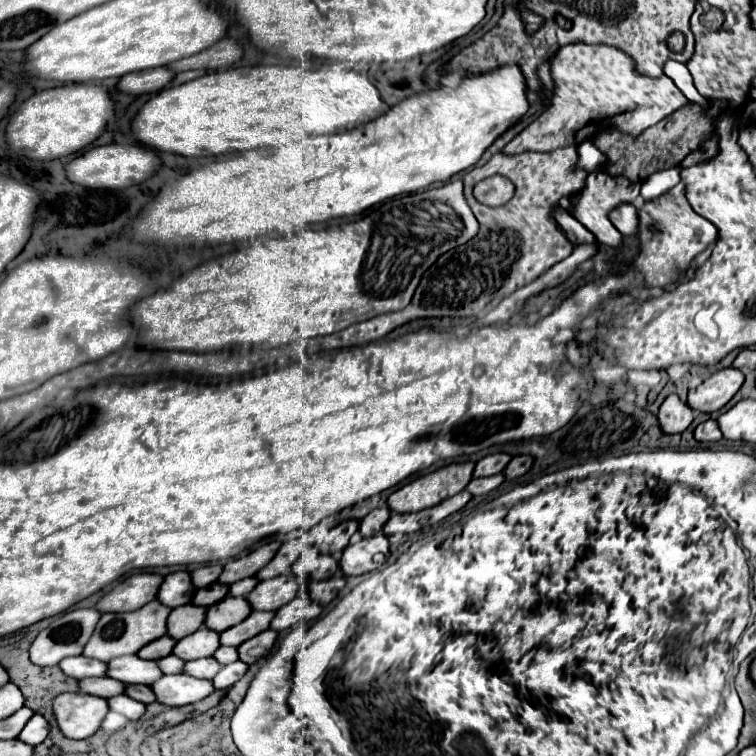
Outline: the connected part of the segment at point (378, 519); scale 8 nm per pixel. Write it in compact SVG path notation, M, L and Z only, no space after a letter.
M376 508L372 510L362 522L360 522L360 532L362 536L374 536L374 534L380 534L384 524L388 522L390 518L390 510L388 508Z

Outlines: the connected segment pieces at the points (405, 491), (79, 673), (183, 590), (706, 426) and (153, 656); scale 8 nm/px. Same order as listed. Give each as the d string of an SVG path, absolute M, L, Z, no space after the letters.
M474 462L446 464L434 472L428 472L388 496L388 508L392 512L418 512L440 504L444 498L456 496L472 480Z
M74 656L74 658L64 658L60 662L60 668L66 676L74 678L74 680L82 680L82 678L98 678L98 676L106 676L108 666L100 660L92 660L86 656Z
M188 572L168 574L158 590L158 600L170 608L190 604L192 596L194 596L194 584Z
M706 420L696 426L694 436L698 442L718 442L722 438L722 432L720 432L716 420Z
M162 636L162 638L150 642L148 646L144 646L144 648L138 652L138 656L144 658L144 660L160 660L160 658L172 654L174 644L176 644L176 640L172 640L170 636Z

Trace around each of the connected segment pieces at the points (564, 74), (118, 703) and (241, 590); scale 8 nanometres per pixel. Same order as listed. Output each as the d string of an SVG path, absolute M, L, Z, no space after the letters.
M604 44L562 46L552 62L552 78L556 82L552 104L506 144L502 152L554 152L558 148L580 146L582 142L594 140L608 128L616 128L618 132L636 138L646 128L688 104L686 96L668 76L648 78L636 70L634 60L626 52Z
M126 694L116 696L116 698L110 698L108 704L110 704L110 710L114 710L114 712L126 716L128 720L140 720L142 714L146 712L146 706L144 706L144 704L140 704L140 702L136 702L136 700L128 698Z
M256 576L244 578L244 580L240 580L240 582L234 582L234 584L230 584L230 594L232 594L232 596L246 596L246 594L250 594L250 592L254 590L254 586L256 586L258 582L260 582L260 580L258 580Z

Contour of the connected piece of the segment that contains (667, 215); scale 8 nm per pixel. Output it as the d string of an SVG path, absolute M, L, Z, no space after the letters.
M676 184L672 190L656 200L646 202L638 210L640 225L640 256L634 266L646 274L648 286L668 286L678 276L678 270L686 270L696 254L700 254L710 242L716 240L718 232L712 222L698 216L684 196L684 184Z

